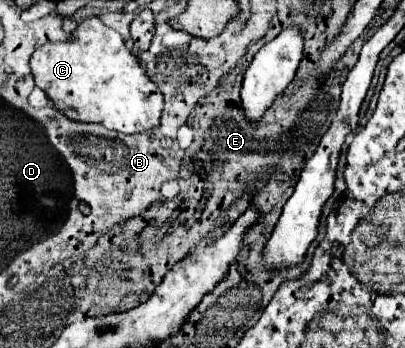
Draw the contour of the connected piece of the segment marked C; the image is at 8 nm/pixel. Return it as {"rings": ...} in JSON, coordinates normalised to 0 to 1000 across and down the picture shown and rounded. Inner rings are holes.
{"rings":[[[242,49],[202,60],[178,95],[178,118],[94,135],[74,193],[89,244],[178,348],[247,353],[296,382],[351,382],[395,359],[405,279],[390,244],[370,233],[346,175],[311,141],[301,101],[262,78]]]}

